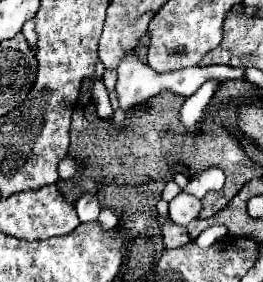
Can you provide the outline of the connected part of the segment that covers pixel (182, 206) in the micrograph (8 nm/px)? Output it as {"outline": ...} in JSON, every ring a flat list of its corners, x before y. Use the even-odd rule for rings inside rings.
{"outline":[[180,192,174,200,168,204,168,216,174,224,188,226,190,220,194,220,200,212,200,200,188,192]]}

